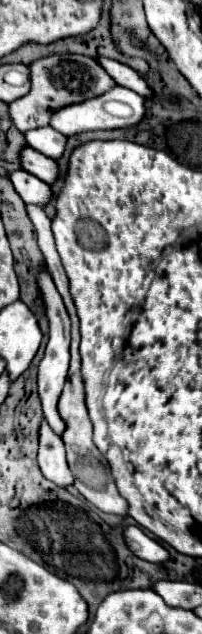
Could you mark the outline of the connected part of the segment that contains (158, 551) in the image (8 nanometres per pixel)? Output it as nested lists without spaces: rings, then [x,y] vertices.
[[[125,526],[123,528],[123,540],[127,544],[127,548],[141,560],[147,562],[165,562],[165,558],[169,556],[169,552],[153,538],[149,538],[141,528],[137,526]]]

